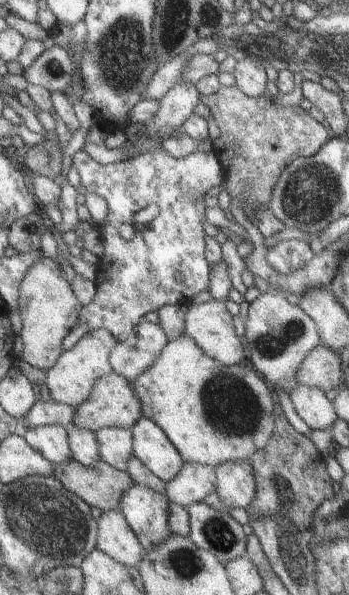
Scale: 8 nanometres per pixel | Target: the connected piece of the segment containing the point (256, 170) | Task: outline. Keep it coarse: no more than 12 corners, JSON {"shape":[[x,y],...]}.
{"shape":[[236,86],[199,96],[212,152],[246,216],[290,159],[332,137]]}

